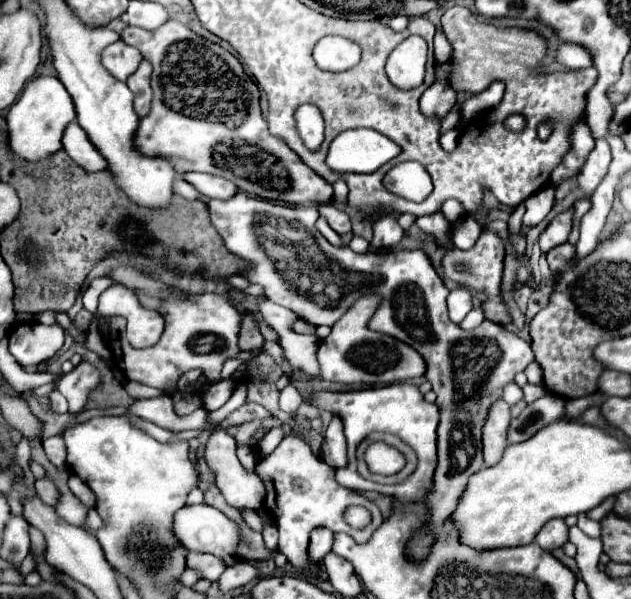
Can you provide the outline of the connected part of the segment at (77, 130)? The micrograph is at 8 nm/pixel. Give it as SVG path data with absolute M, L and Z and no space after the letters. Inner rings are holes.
M76 122L66 128L62 144L66 154L86 170L104 170L104 158L100 158L100 152L92 146L92 142L88 142L88 136Z

